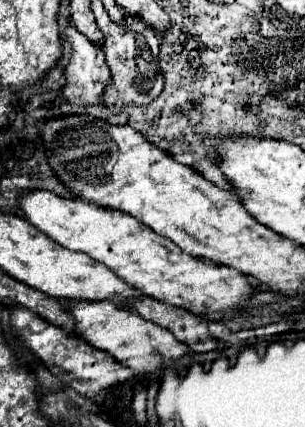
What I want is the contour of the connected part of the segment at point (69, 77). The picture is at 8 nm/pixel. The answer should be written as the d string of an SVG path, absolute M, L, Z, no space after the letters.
M68 23L64 35L66 35L66 41L72 47L70 61L64 67L64 79L66 79L66 85L62 87L64 99L70 101L70 103L76 103L76 105L100 103L102 101L102 91L104 91L106 83L110 81L110 71L108 71L108 67L104 63L104 49L98 47L96 43L92 43L88 37L80 35L80 31L72 23Z

